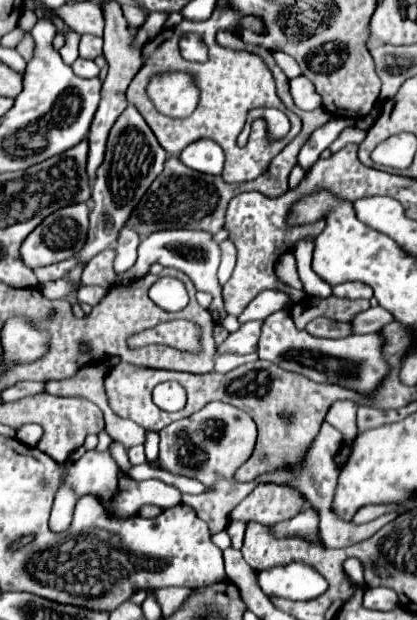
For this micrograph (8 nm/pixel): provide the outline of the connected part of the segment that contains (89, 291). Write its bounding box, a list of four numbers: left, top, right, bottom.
[76,286,108,306]

